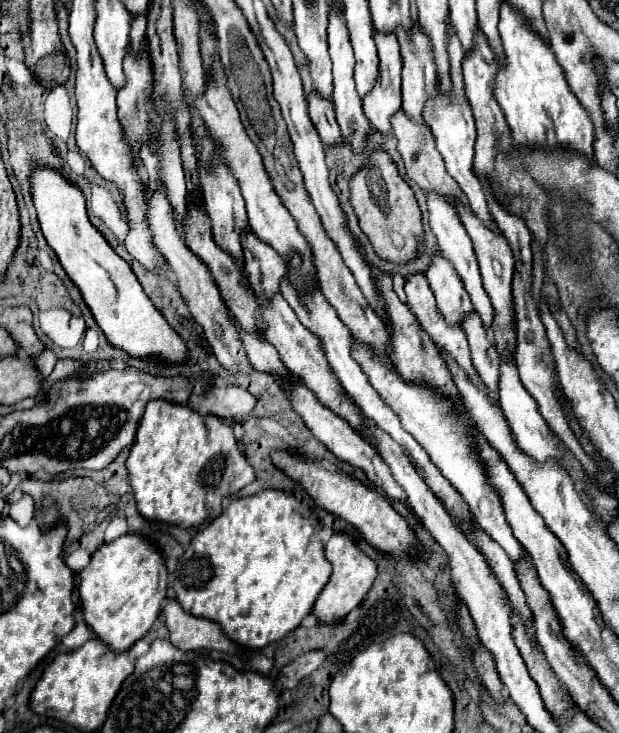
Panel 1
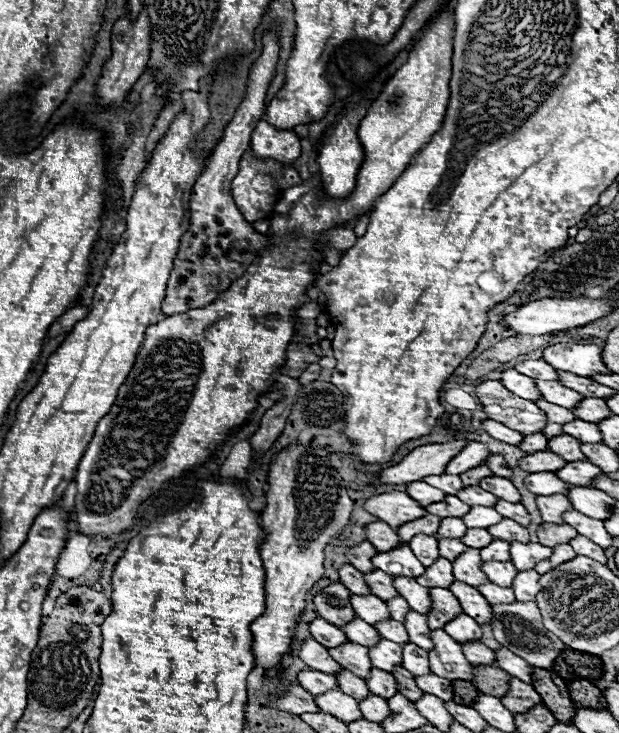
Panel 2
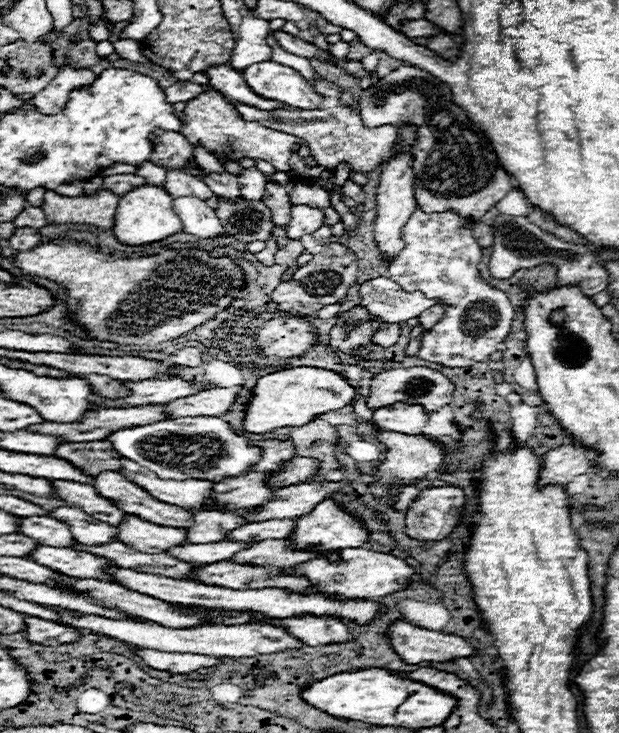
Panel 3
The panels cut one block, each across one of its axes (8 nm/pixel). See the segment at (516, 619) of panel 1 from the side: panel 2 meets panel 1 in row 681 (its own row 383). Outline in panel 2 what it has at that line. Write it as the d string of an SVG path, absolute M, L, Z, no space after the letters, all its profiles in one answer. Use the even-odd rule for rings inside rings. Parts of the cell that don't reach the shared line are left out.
M536 382L536 388L540 390L544 400L568 410L572 410L582 400L580 394L576 394L574 390L568 390L566 386L560 386L560 382Z

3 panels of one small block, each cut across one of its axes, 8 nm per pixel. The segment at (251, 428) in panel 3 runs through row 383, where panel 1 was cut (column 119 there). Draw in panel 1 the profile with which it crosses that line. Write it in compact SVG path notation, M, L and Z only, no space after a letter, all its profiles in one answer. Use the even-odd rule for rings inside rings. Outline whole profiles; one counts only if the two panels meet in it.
M38 168L32 176L32 198L48 246L56 252L62 268L72 278L72 282L80 288L84 302L88 304L108 342L136 358L160 356L168 362L184 362L188 358L186 344L154 308L130 266L90 224L84 194L56 170Z

